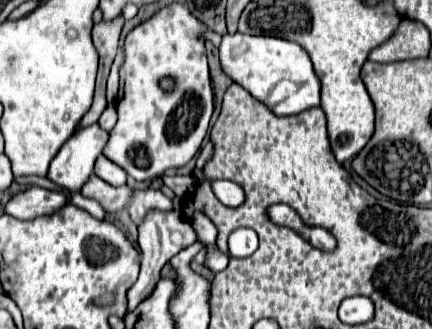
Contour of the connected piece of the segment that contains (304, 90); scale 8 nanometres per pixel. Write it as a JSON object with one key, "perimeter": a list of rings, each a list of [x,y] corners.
{"perimeter":[[[224,35],[220,43],[220,63],[234,83],[248,89],[276,115],[298,115],[320,105],[320,79],[314,75],[310,55],[298,43],[268,35]]]}

